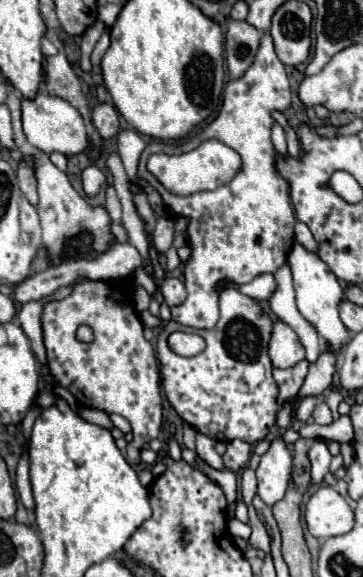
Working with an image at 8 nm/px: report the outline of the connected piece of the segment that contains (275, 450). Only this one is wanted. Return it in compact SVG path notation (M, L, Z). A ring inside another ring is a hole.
M276 438L256 468L258 496L262 498L264 504L274 506L284 498L290 474L292 474L292 456L286 450L286 444L280 438Z

